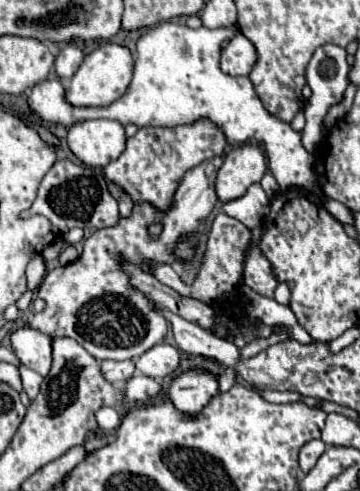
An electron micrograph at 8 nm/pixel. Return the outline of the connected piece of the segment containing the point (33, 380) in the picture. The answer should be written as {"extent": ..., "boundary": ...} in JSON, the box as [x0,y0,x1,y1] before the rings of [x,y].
{"extent":[19,367,41,401],"boundary":[[[19,367],[19,373],[21,373],[21,381],[23,381],[23,389],[27,391],[29,399],[33,401],[41,389],[41,375],[27,369],[27,367]]]}

